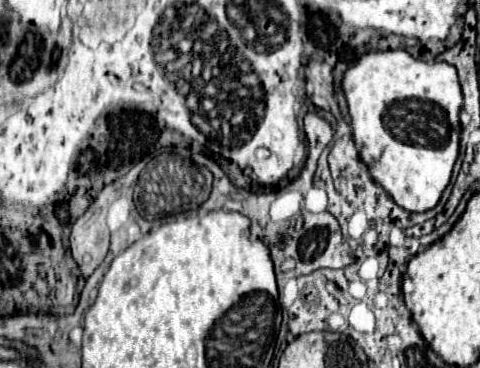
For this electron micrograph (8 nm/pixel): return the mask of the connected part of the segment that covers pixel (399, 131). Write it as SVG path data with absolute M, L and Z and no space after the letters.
M405 50L369 52L345 72L343 92L349 104L353 140L355 144L363 144L359 156L367 164L373 180L385 188L395 204L409 212L427 212L435 208L451 180L459 156L459 112L463 108L463 92L459 88L457 70L447 62L427 64Z

